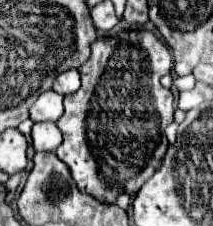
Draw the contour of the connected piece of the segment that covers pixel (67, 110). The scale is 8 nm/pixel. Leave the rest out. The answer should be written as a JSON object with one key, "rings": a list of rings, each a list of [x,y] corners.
{"rings":[[[150,31],[118,33],[92,43],[88,63],[78,69],[82,75],[82,87],[64,97],[64,115],[56,123],[64,135],[56,155],[70,167],[82,193],[88,193],[102,203],[114,203],[122,191],[136,195],[136,191],[156,173],[168,147],[164,127],[174,121],[174,95],[160,85],[160,77],[170,73],[172,65],[172,51]]]}

